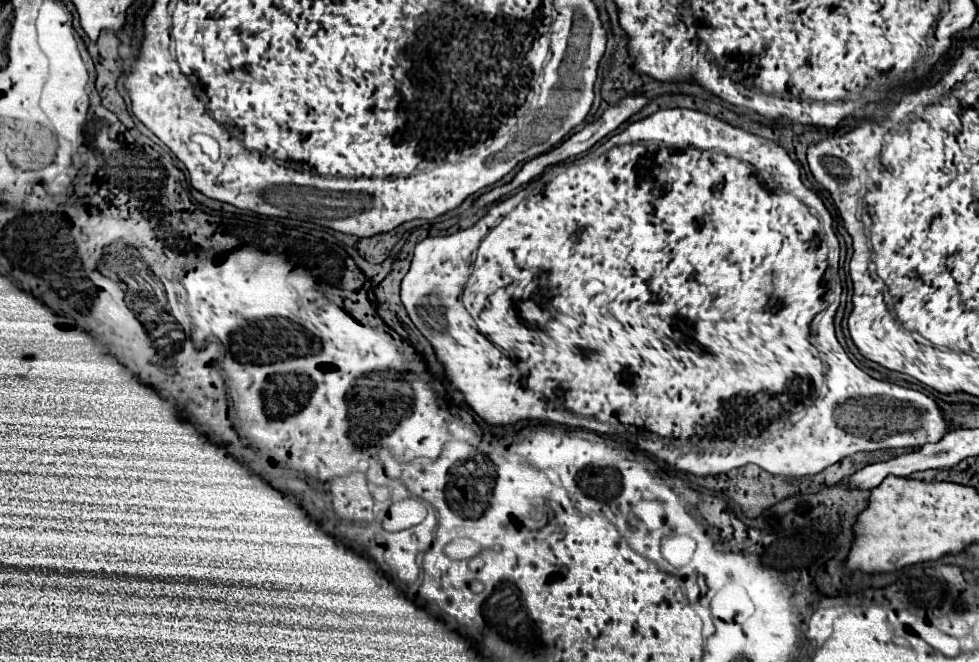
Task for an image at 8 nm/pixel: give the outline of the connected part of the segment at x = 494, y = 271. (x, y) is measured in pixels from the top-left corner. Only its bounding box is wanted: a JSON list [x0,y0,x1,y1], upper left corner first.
[400,109,954,477]

